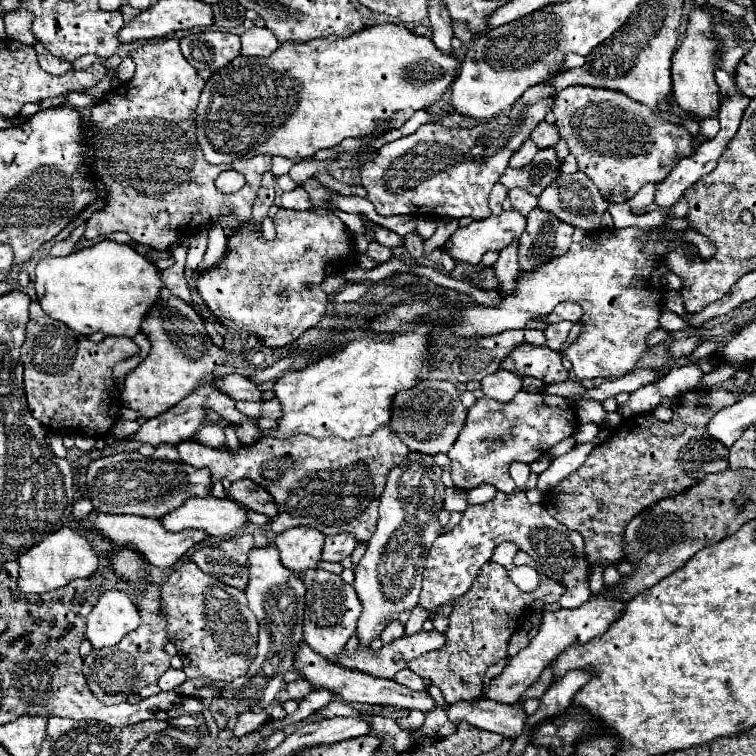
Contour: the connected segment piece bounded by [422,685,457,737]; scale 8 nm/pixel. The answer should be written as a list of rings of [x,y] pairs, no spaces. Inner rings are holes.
[[[430,685],[430,687],[428,687],[428,693],[430,693],[430,697],[434,699],[434,705],[436,705],[436,707],[425,714],[422,731],[430,737],[446,737],[454,734],[457,731],[457,726],[448,720],[448,713],[446,713],[446,709],[444,709],[448,703],[444,701],[442,691],[440,691],[438,687]]]

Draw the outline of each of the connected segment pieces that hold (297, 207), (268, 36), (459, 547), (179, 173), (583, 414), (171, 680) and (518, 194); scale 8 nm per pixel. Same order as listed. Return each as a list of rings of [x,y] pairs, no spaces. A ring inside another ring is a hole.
[[[296,187],[294,191],[282,193],[280,197],[280,207],[282,209],[294,209],[294,211],[306,211],[306,209],[314,209],[314,205],[308,199],[308,193],[304,191],[304,187]]]
[[[252,27],[252,29],[244,31],[240,35],[240,41],[242,41],[240,55],[248,55],[248,57],[266,57],[278,49],[276,37],[272,33],[268,33],[266,27],[264,29]]]
[[[516,489],[514,493],[496,493],[492,501],[480,505],[468,505],[462,521],[434,541],[426,557],[420,593],[420,605],[428,609],[430,619],[440,605],[454,601],[470,589],[480,567],[490,561],[492,551],[504,541],[510,541],[520,551],[528,553],[532,559],[536,559],[536,569],[540,573],[560,581],[566,587],[566,593],[560,597],[560,605],[564,609],[580,607],[590,599],[584,539],[576,531],[570,531],[562,523],[552,519],[552,515],[548,515],[542,505],[532,505],[526,499],[526,493]]]
[[[176,37],[152,39],[148,45],[134,49],[132,59],[136,73],[122,85],[122,93],[112,89],[90,109],[96,131],[92,137],[96,175],[108,185],[108,199],[112,201],[86,223],[84,239],[122,231],[140,245],[164,251],[178,239],[192,237],[200,225],[220,221],[222,227],[236,229],[240,223],[248,223],[260,179],[270,171],[272,157],[244,159],[244,167],[232,163],[228,169],[242,171],[246,185],[232,195],[220,193],[214,181],[226,167],[210,165],[196,141],[196,107],[206,81],[184,59]],[[224,207],[232,207],[234,213],[220,217],[218,213]]]
[[[582,401],[578,407],[576,407],[576,417],[580,423],[604,423],[608,421],[610,427],[616,427],[616,423],[620,423],[620,415],[618,413],[606,413],[602,409],[602,403],[588,403],[588,401]]]
[[[168,669],[160,679],[158,679],[158,685],[162,691],[170,691],[178,685],[182,685],[186,681],[186,673],[184,671],[178,671],[178,669]]]
[[[520,189],[510,191],[508,197],[510,197],[514,209],[516,209],[518,213],[522,213],[522,215],[528,215],[528,213],[536,207],[536,203],[538,203],[538,199],[536,199],[534,195],[528,195],[528,191],[520,191]]]

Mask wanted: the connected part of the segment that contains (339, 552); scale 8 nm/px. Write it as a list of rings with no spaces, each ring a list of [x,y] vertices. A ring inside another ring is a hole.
[[[336,535],[332,539],[326,539],[322,559],[328,563],[342,563],[344,557],[352,555],[354,547],[356,547],[356,541],[352,539],[352,535]]]

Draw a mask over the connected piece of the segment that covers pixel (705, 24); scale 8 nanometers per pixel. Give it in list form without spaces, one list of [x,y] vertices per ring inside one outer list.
[[[696,7],[688,15],[686,25],[686,37],[682,45],[672,55],[672,93],[676,103],[690,115],[698,119],[718,117],[718,83],[714,79],[714,67],[716,67],[716,55],[718,55],[718,39],[714,33],[712,19],[716,15],[724,13],[722,7]]]

